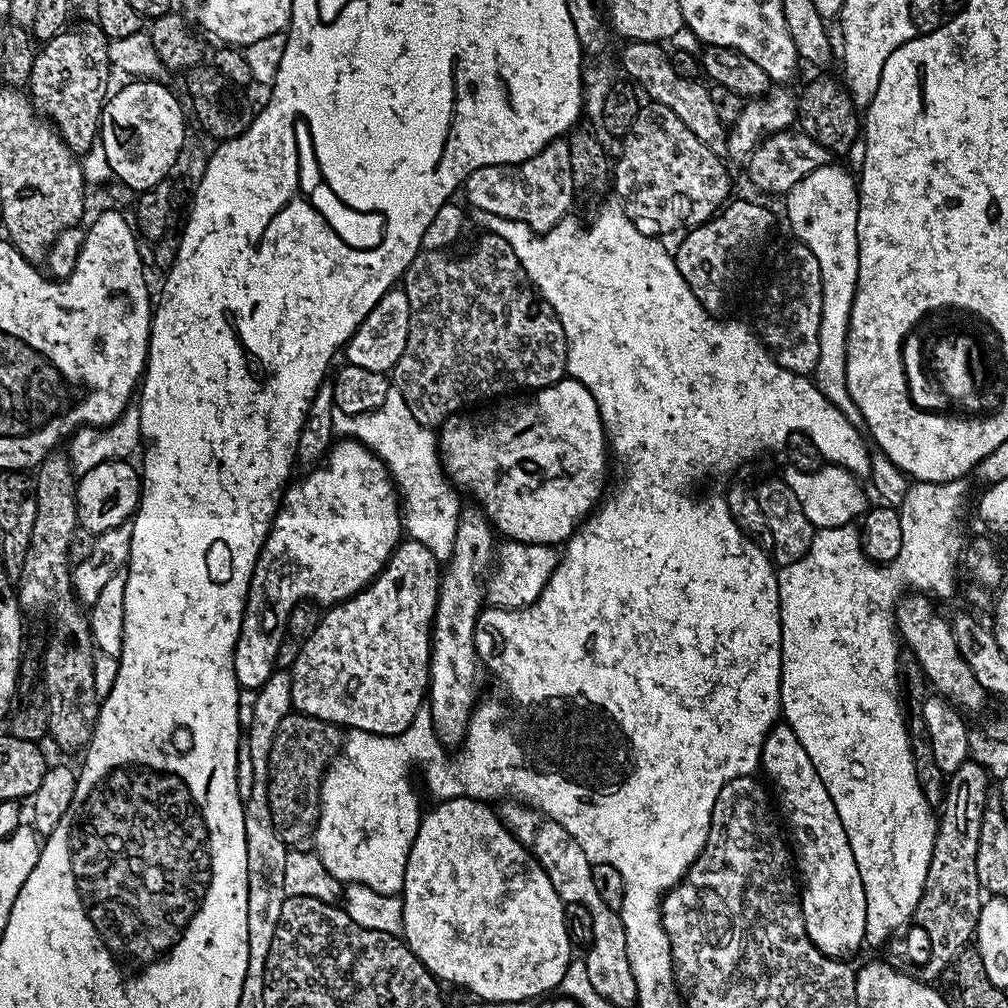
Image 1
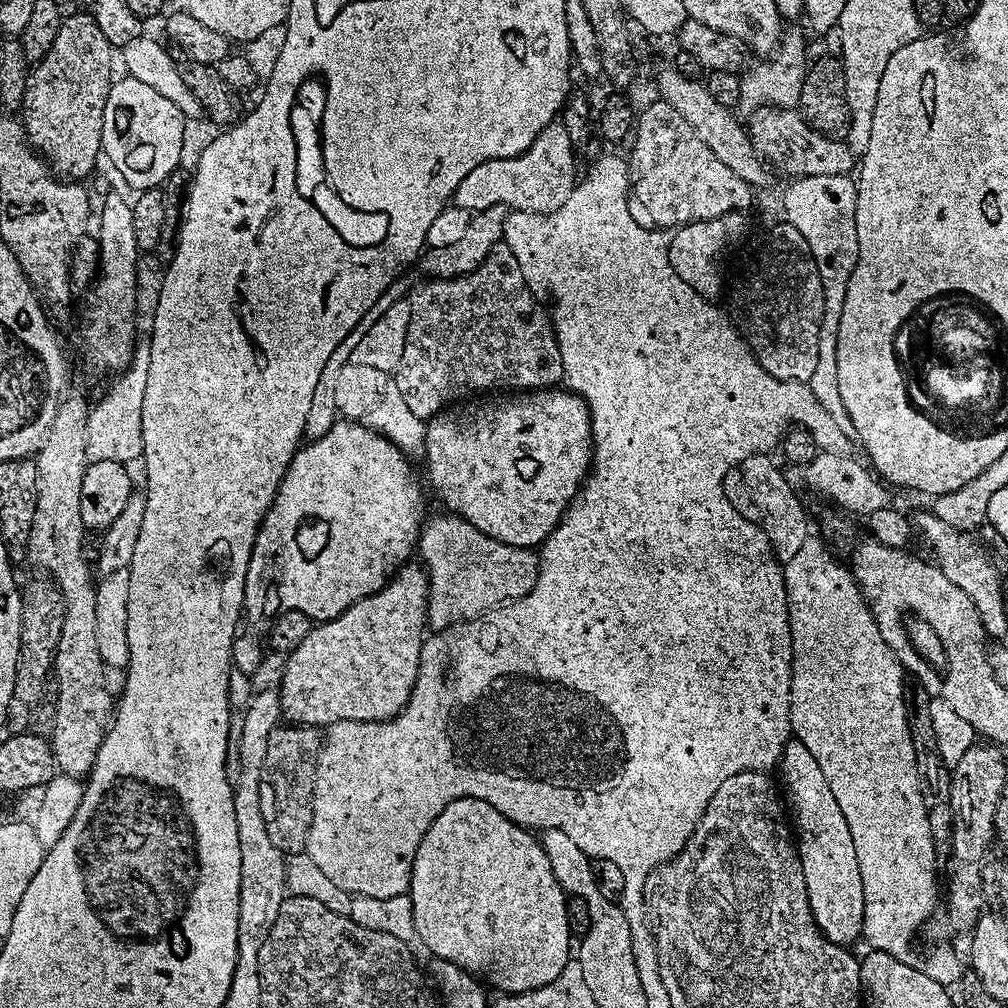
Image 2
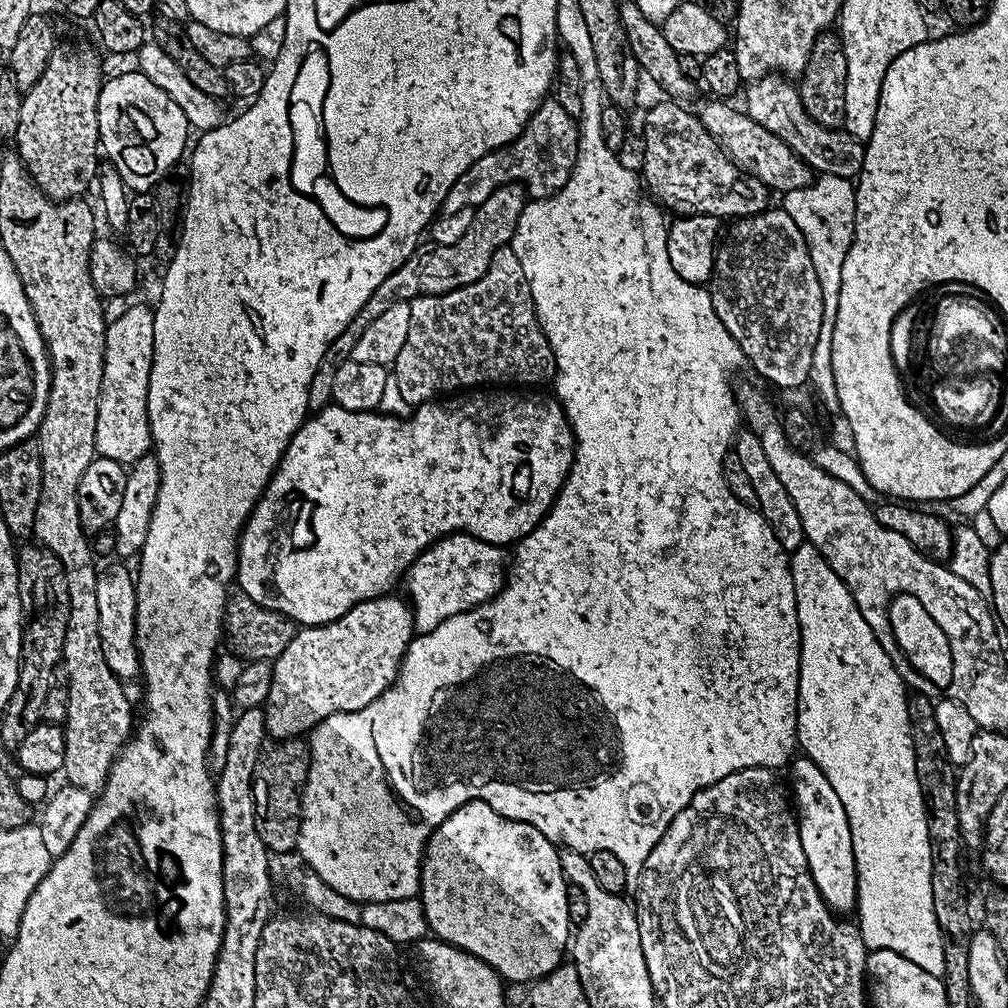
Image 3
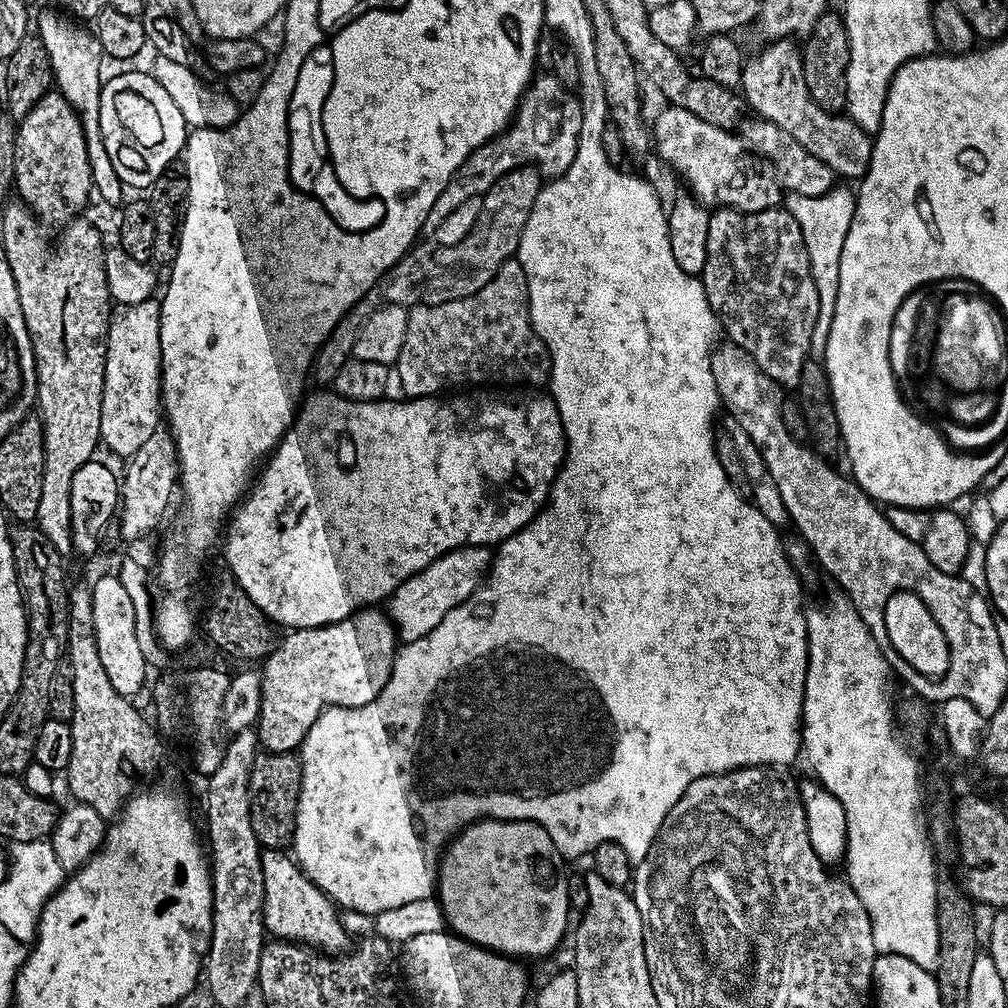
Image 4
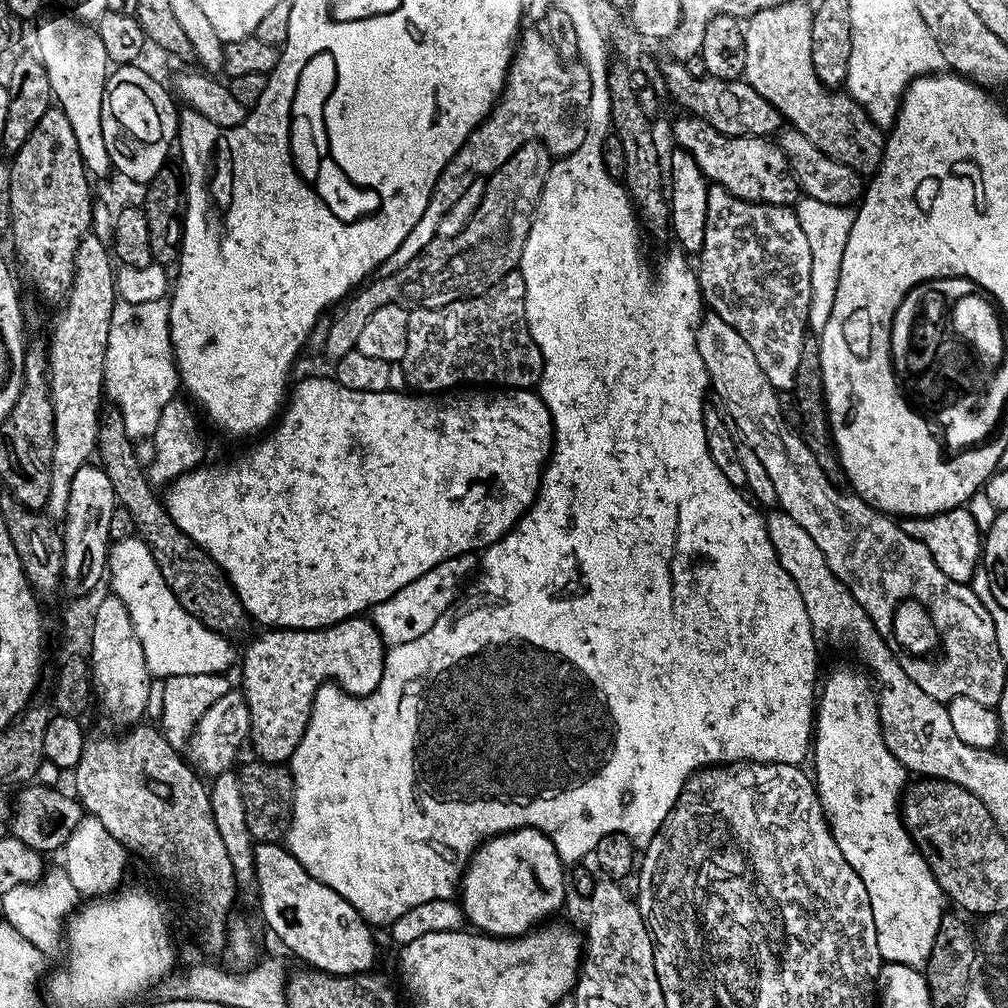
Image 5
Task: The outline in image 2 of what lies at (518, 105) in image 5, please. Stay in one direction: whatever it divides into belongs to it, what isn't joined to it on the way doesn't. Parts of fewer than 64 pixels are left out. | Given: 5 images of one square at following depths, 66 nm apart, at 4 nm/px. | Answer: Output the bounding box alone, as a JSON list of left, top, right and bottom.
[455,122,578,216]

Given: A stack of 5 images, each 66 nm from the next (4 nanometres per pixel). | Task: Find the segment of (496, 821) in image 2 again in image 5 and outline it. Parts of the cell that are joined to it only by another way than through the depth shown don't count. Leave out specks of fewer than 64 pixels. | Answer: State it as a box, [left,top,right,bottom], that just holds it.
[458,828,566,938]

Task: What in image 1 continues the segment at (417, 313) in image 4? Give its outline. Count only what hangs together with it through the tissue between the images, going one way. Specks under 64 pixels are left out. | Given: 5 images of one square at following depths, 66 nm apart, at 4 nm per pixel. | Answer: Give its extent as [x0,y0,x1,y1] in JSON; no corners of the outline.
[390,231,568,430]

